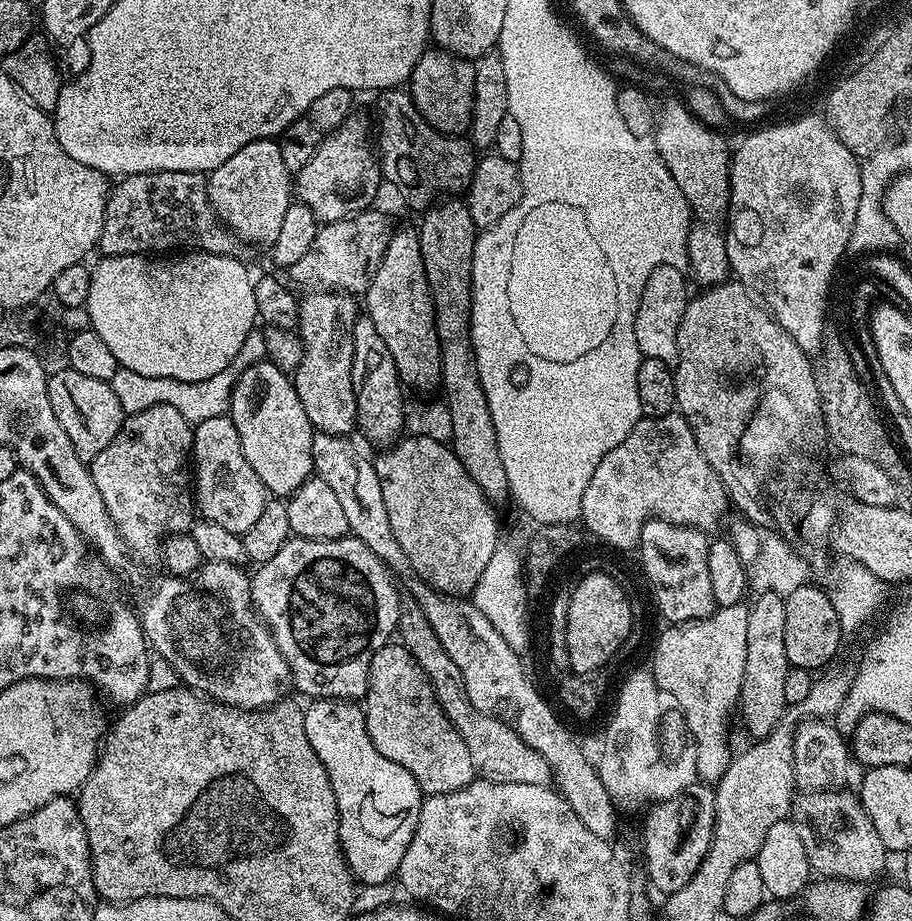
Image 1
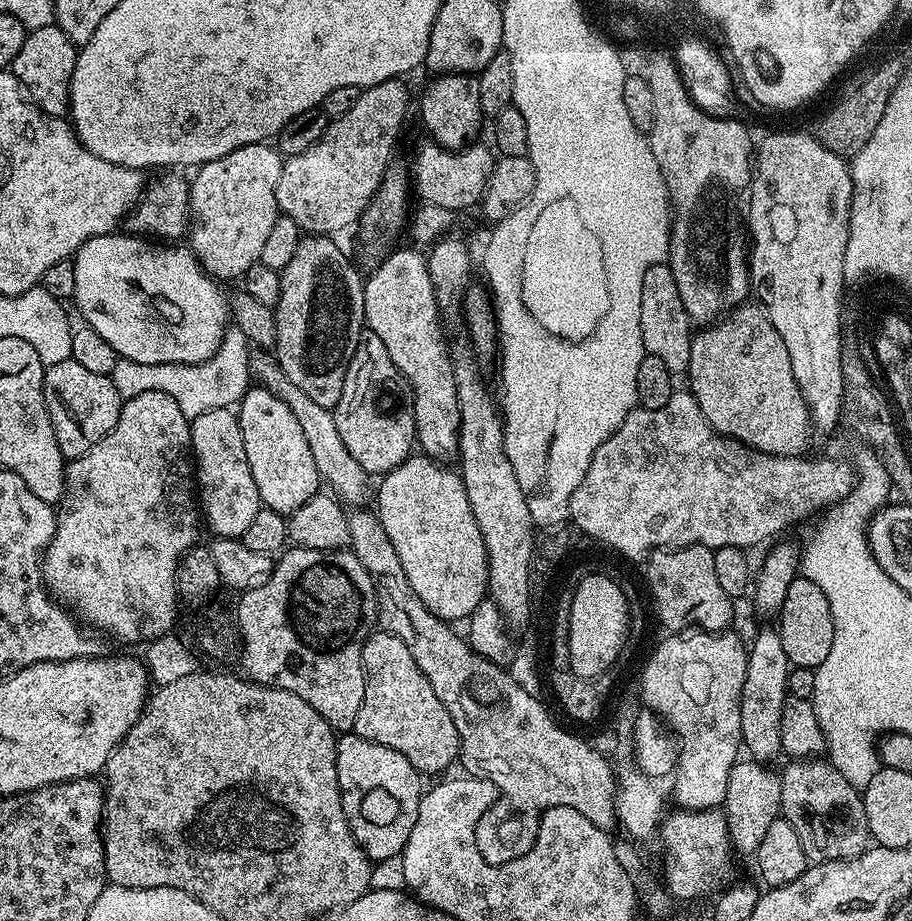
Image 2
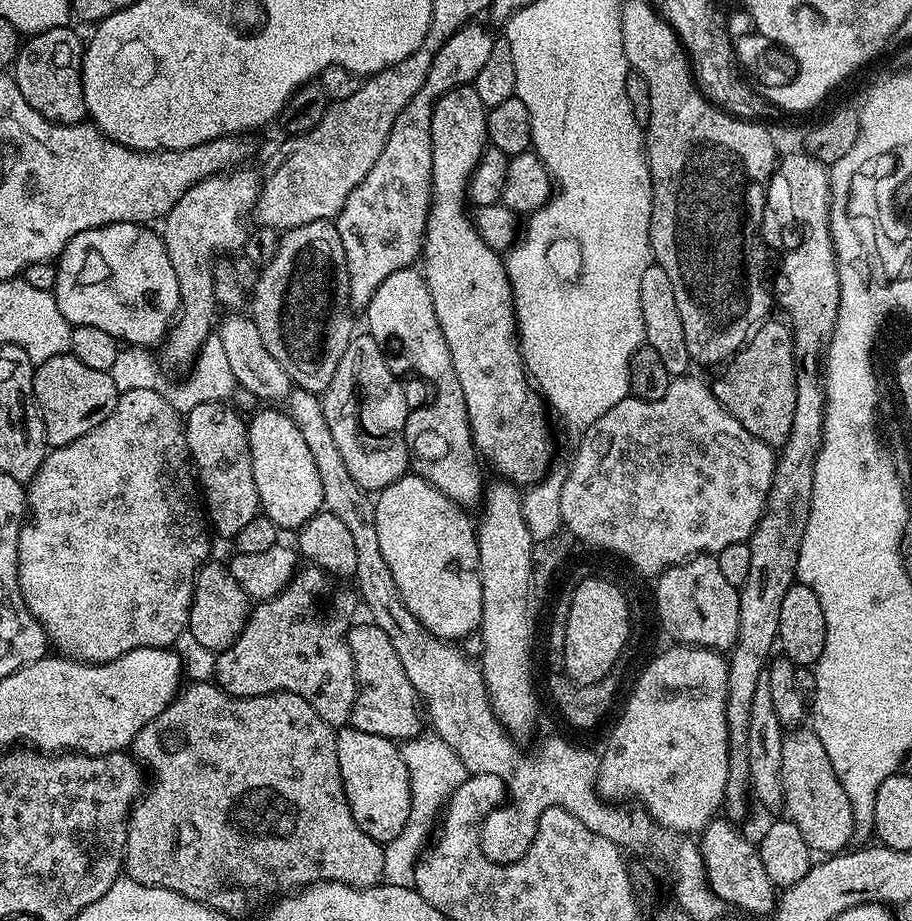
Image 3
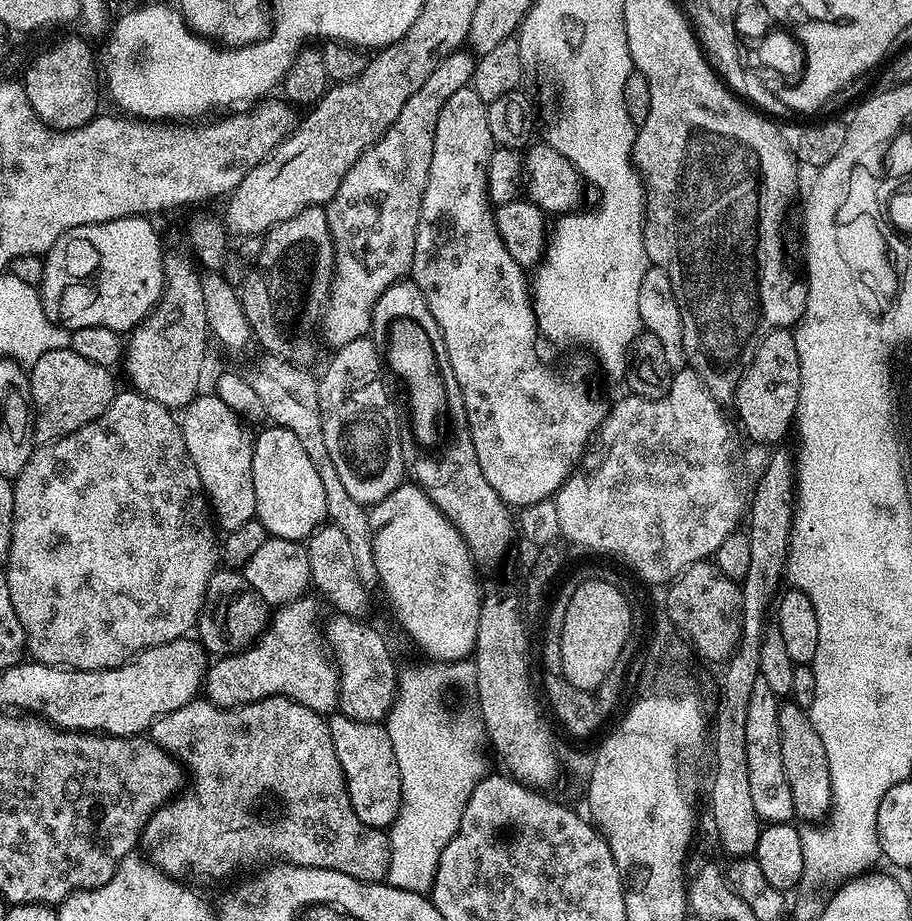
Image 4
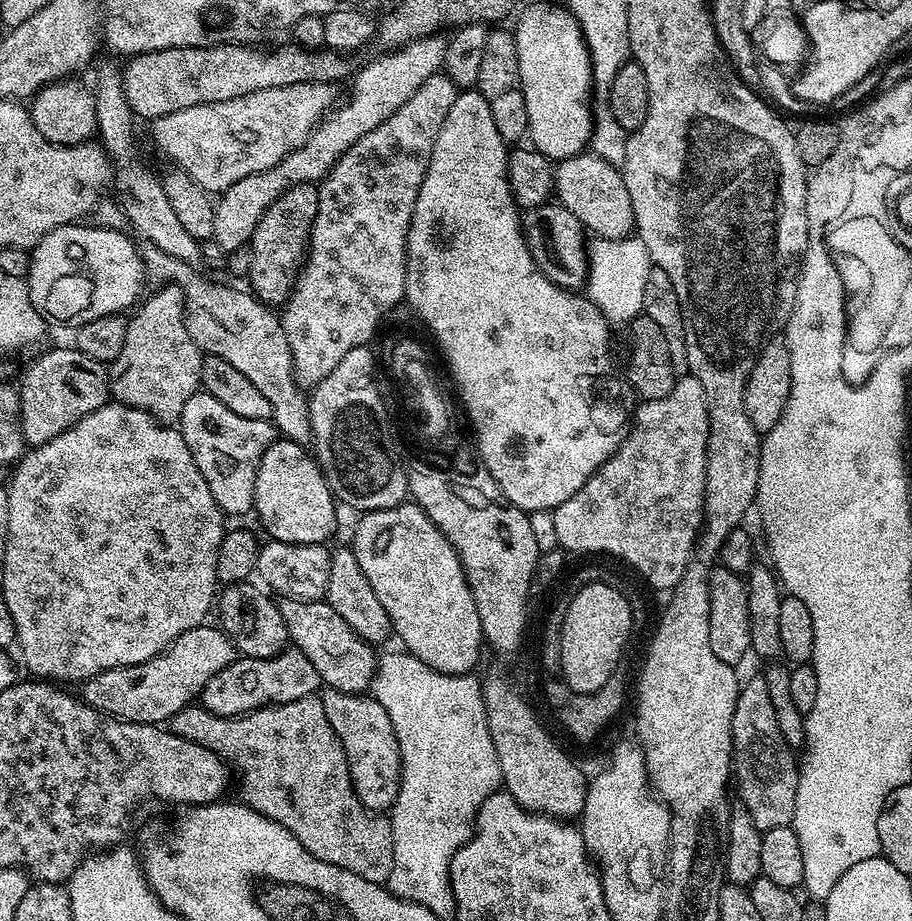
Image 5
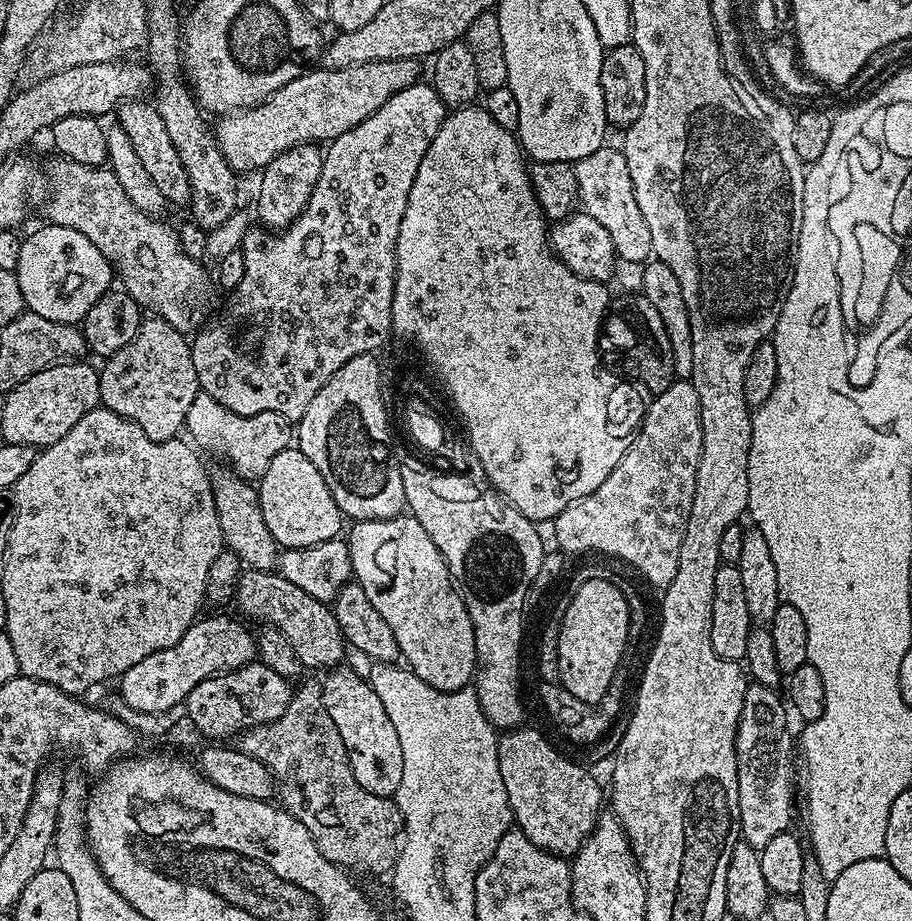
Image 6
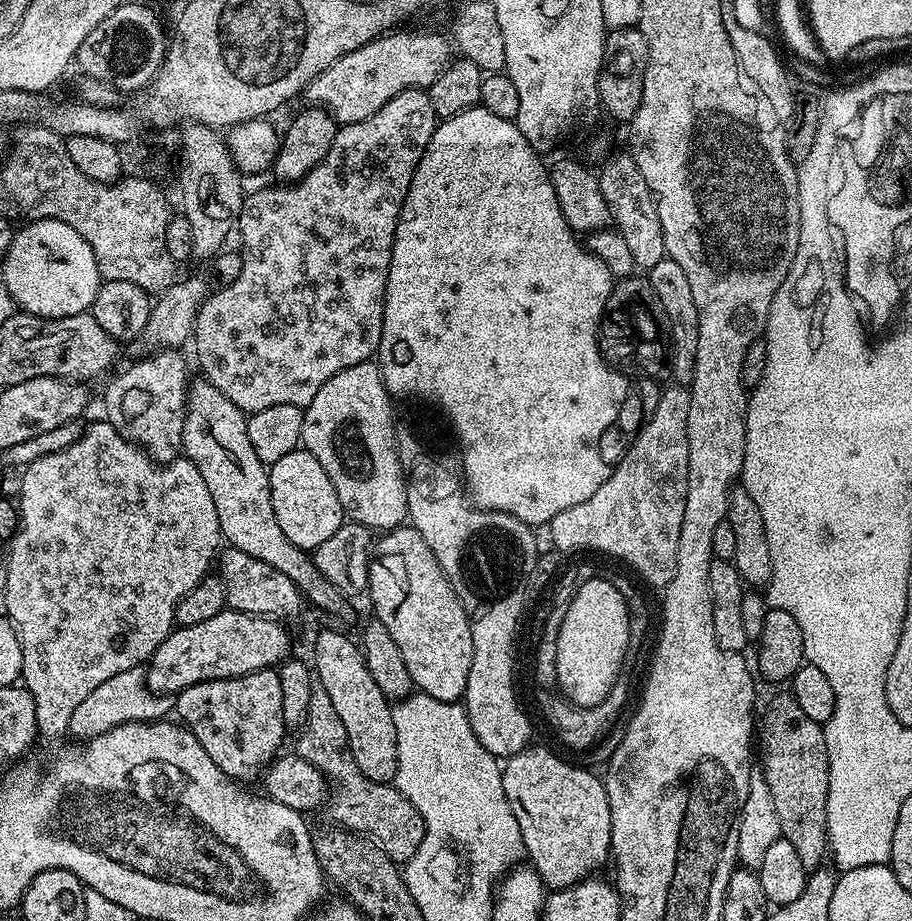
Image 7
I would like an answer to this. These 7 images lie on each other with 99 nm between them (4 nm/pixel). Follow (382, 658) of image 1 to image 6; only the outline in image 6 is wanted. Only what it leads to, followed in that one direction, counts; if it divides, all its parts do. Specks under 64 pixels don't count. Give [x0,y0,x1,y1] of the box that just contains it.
[234,571,346,670]

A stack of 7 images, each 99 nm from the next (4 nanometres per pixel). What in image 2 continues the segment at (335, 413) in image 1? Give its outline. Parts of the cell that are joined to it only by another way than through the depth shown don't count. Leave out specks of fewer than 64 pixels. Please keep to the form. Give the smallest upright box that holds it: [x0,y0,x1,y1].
[274,234,365,409]

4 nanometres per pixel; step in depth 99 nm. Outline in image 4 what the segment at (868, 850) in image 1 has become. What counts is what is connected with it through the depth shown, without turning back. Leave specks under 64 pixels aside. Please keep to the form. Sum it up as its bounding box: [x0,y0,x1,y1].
[778,703,832,822]

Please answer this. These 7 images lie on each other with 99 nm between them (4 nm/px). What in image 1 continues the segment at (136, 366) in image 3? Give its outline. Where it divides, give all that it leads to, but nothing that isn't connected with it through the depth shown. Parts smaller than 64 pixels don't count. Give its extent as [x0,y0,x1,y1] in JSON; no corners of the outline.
[110,329,266,424]

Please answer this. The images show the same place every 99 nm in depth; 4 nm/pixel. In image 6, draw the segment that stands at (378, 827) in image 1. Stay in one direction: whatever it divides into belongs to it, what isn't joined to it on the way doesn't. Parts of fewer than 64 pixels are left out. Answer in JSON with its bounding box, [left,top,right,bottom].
[322,666,402,797]

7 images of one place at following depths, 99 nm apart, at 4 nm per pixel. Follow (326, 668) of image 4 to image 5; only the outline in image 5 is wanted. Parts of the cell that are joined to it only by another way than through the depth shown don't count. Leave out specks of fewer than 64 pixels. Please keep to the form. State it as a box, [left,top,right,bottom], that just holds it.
[199,647,322,716]

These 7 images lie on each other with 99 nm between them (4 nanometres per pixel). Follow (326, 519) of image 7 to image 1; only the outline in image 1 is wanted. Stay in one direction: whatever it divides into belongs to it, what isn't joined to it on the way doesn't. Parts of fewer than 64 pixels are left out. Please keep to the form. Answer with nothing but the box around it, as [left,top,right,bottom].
[230,358,314,498]

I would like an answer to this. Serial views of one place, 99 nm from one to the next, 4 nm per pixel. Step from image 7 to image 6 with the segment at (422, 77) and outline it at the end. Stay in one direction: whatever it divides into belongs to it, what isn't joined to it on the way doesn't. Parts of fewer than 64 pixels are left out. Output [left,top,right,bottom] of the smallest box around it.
[214,60,421,174]

